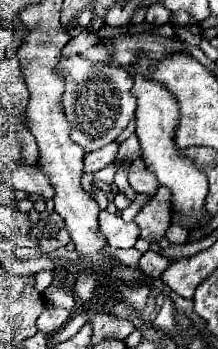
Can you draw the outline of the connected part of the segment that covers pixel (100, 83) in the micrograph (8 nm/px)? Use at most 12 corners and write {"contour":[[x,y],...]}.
{"contour":[[60,56],[72,140],[86,152],[134,118],[124,68]]}

